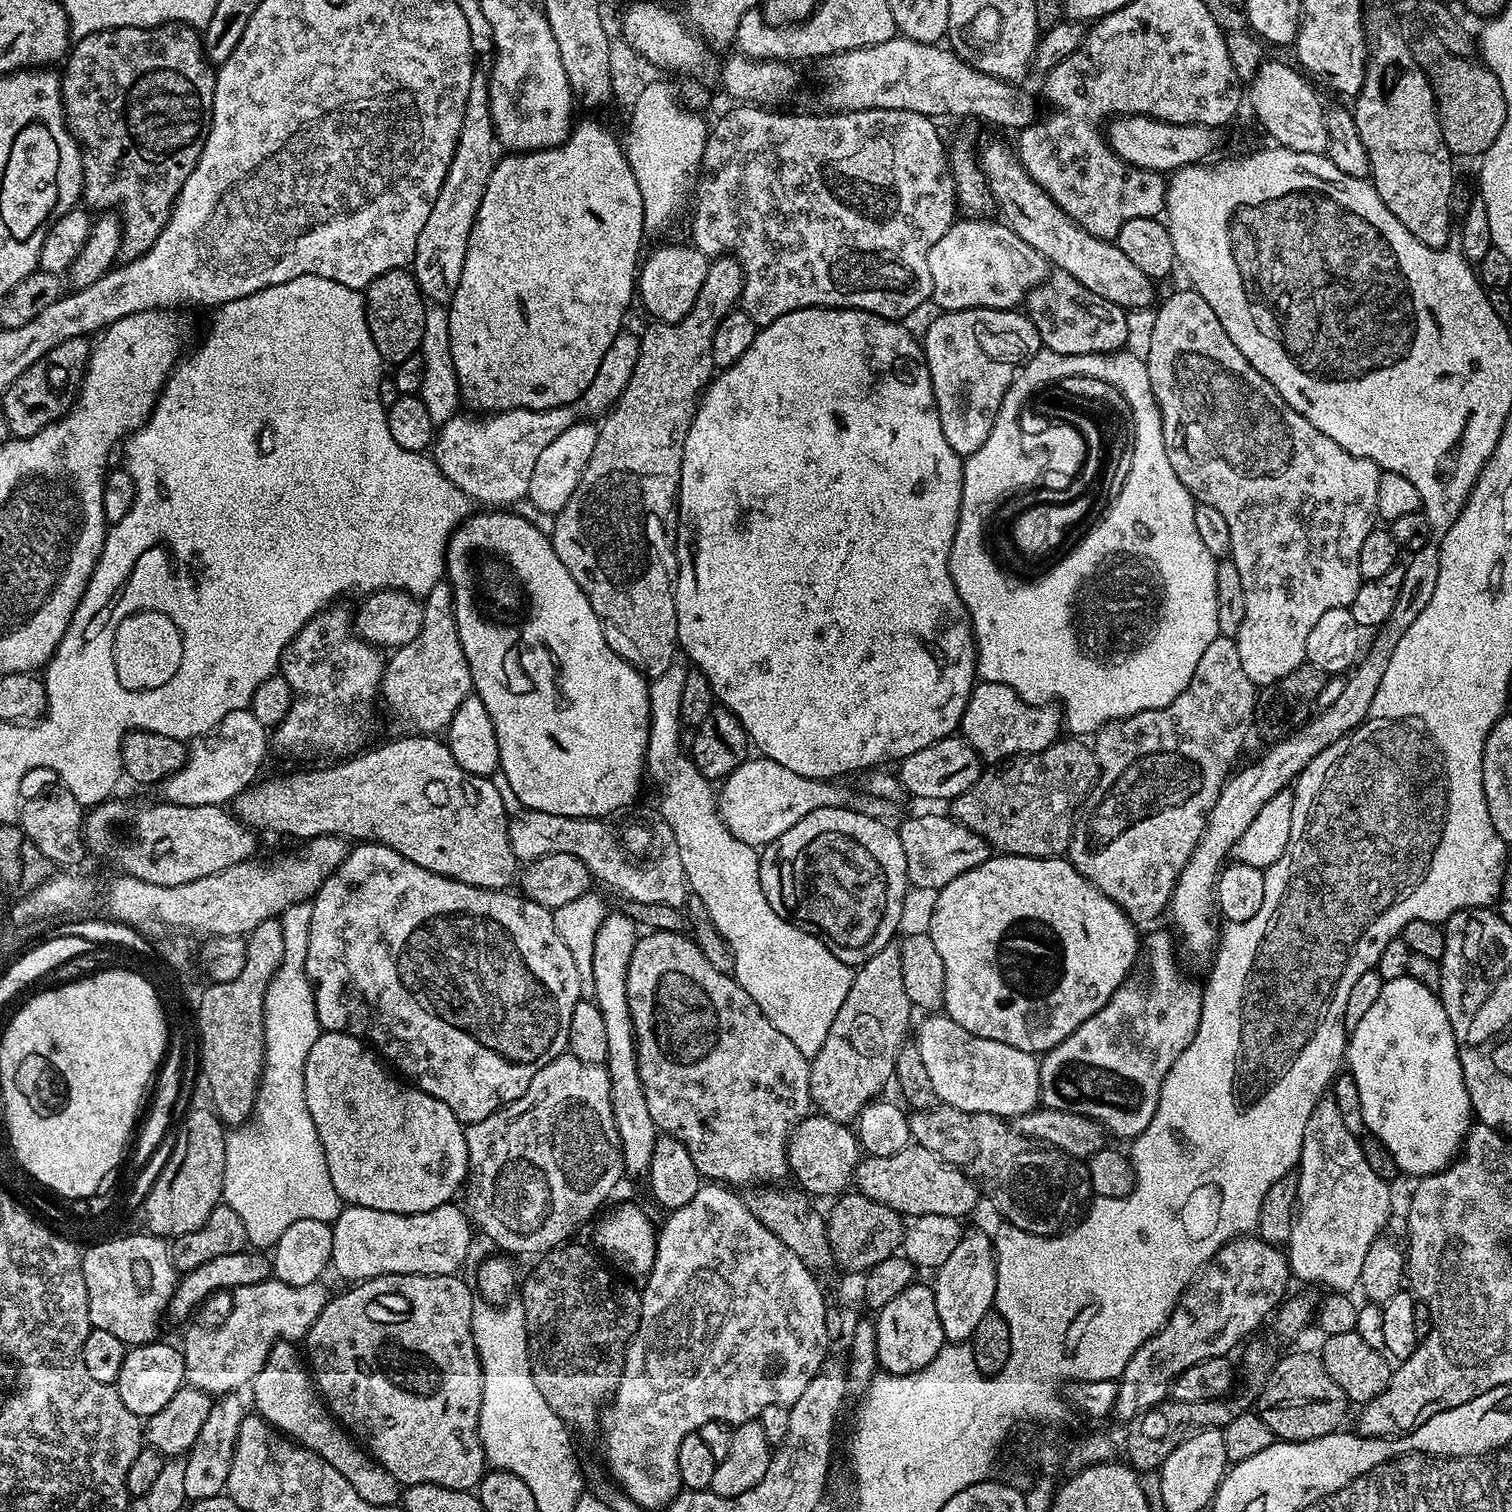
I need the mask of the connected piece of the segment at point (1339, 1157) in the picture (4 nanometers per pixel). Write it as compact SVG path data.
M1325 1094L1310 1110L1298 1175L1296 1215L1286 1245L1291 1275L1308 1284L1325 1284L1333 1292L1351 1293L1360 1283L1362 1261L1370 1246L1388 1224L1392 1192L1389 1181L1370 1170L1358 1137L1342 1126L1338 1102L1331 1094Z

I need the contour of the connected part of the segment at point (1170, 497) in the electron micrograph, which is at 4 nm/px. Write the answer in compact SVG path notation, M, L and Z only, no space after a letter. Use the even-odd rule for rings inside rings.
M1041 350L1028 357L1017 371L1016 377L1012 379L1010 389L1012 400L1022 398L1024 392L1038 390L1043 384L1052 384L1055 380L1074 378L1075 376L1098 378L1098 382L1110 382L1110 386L1114 386L1124 396L1124 403L1130 413L1130 459L1116 495L1112 497L1106 511L1101 515L1105 516L1101 520L1099 517L1093 523L1092 529L1085 532L1084 537L1080 540L1080 545L1071 549L1067 554L1061 555L1064 557L1052 569L1047 569L1044 572L1042 582L1036 584L1036 588L1020 588L1020 584L1012 584L1012 580L1004 580L1004 576L1000 576L1000 572L996 572L995 564L988 560L987 552L984 552L981 539L978 538L978 530L984 506L989 504L992 496L996 496L996 476L1028 476L1028 460L1024 460L1024 456L1020 456L1020 432L1016 432L1016 424L1012 424L1012 420L1016 420L1016 416L1010 410L1001 410L996 415L994 430L990 430L990 438L986 438L986 442L982 442L982 446L978 446L978 450L974 450L974 454L970 454L964 460L962 506L958 518L958 530L954 534L954 542L950 550L950 578L954 578L954 586L966 606L968 616L972 619L972 634L976 638L976 671L979 679L1010 686L1027 704L1041 705L1058 702L1062 709L1062 720L1067 731L1069 728L1072 731L1069 733L1080 738L1087 737L1087 732L1089 734L1099 732L1113 720L1124 720L1142 710L1154 710L1174 702L1174 698L1178 698L1178 694L1182 694L1182 690L1186 690L1186 686L1194 678L1194 670L1198 670L1198 661L1206 651L1206 646L1210 646L1210 642L1214 642L1214 638L1220 635L1218 630L1218 590L1216 589L1218 560L1217 557L1210 554L1210 550L1206 550L1201 536L1198 535L1198 526L1194 526L1194 510L1197 501L1193 500L1191 494L1186 490L1186 486L1182 486L1182 482L1178 482L1178 474L1174 474L1174 466L1170 466L1170 458L1166 454L1162 414L1152 393L1147 363L1141 357L1139 360L1134 353L1128 351L1103 352L1102 354L1058 354Z

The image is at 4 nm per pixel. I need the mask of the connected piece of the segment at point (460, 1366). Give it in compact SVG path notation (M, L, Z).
M394 1274L375 1276L373 1280L362 1280L351 1285L349 1292L327 1301L318 1314L314 1326L310 1326L306 1337L306 1360L319 1395L326 1401L326 1407L349 1433L366 1449L373 1460L380 1463L401 1486L409 1484L437 1484L443 1488L453 1488L459 1492L475 1489L484 1477L486 1461L482 1442L478 1434L478 1414L482 1406L482 1366L474 1346L472 1333L473 1289L460 1281L459 1275L423 1276L422 1274Z

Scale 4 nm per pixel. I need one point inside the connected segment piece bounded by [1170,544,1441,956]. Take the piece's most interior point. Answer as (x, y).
(1194, 908)

